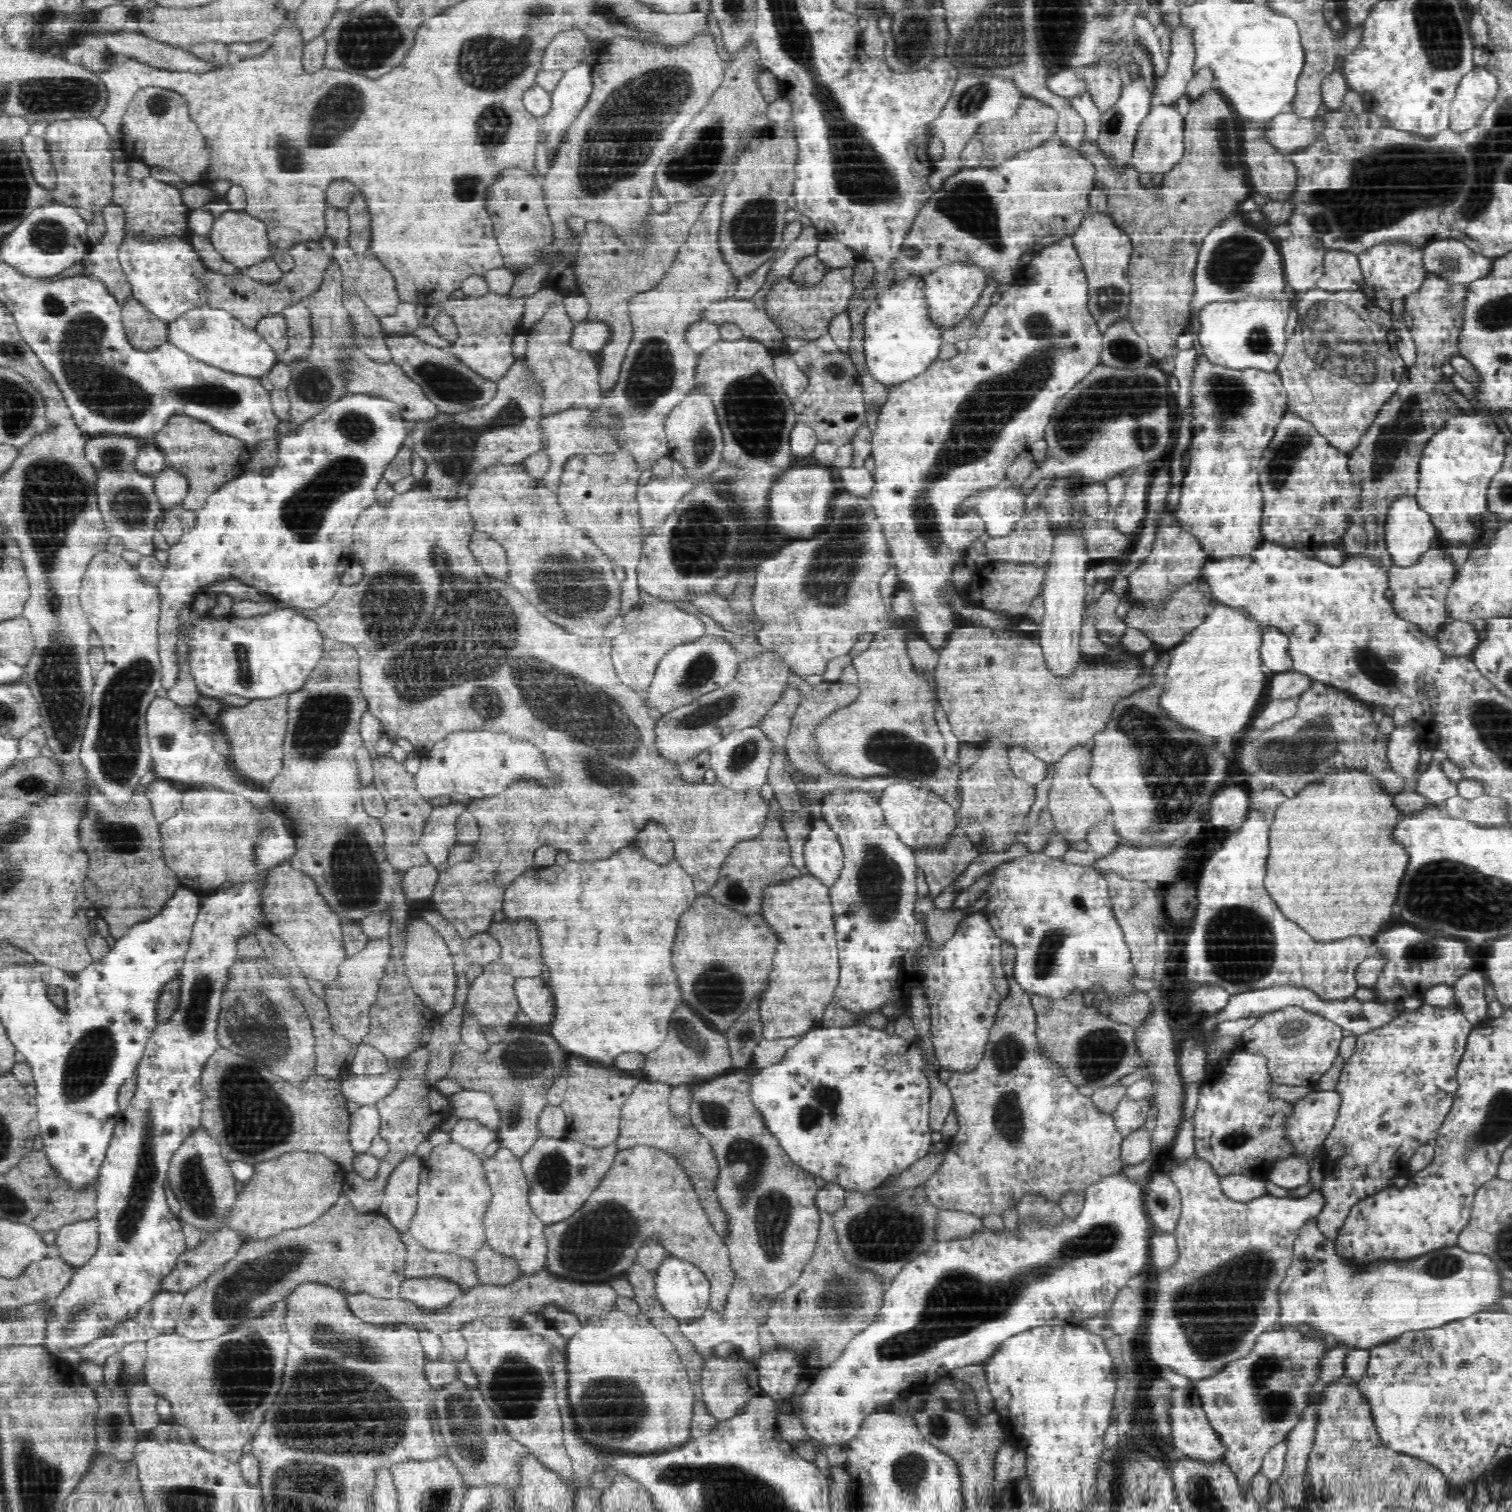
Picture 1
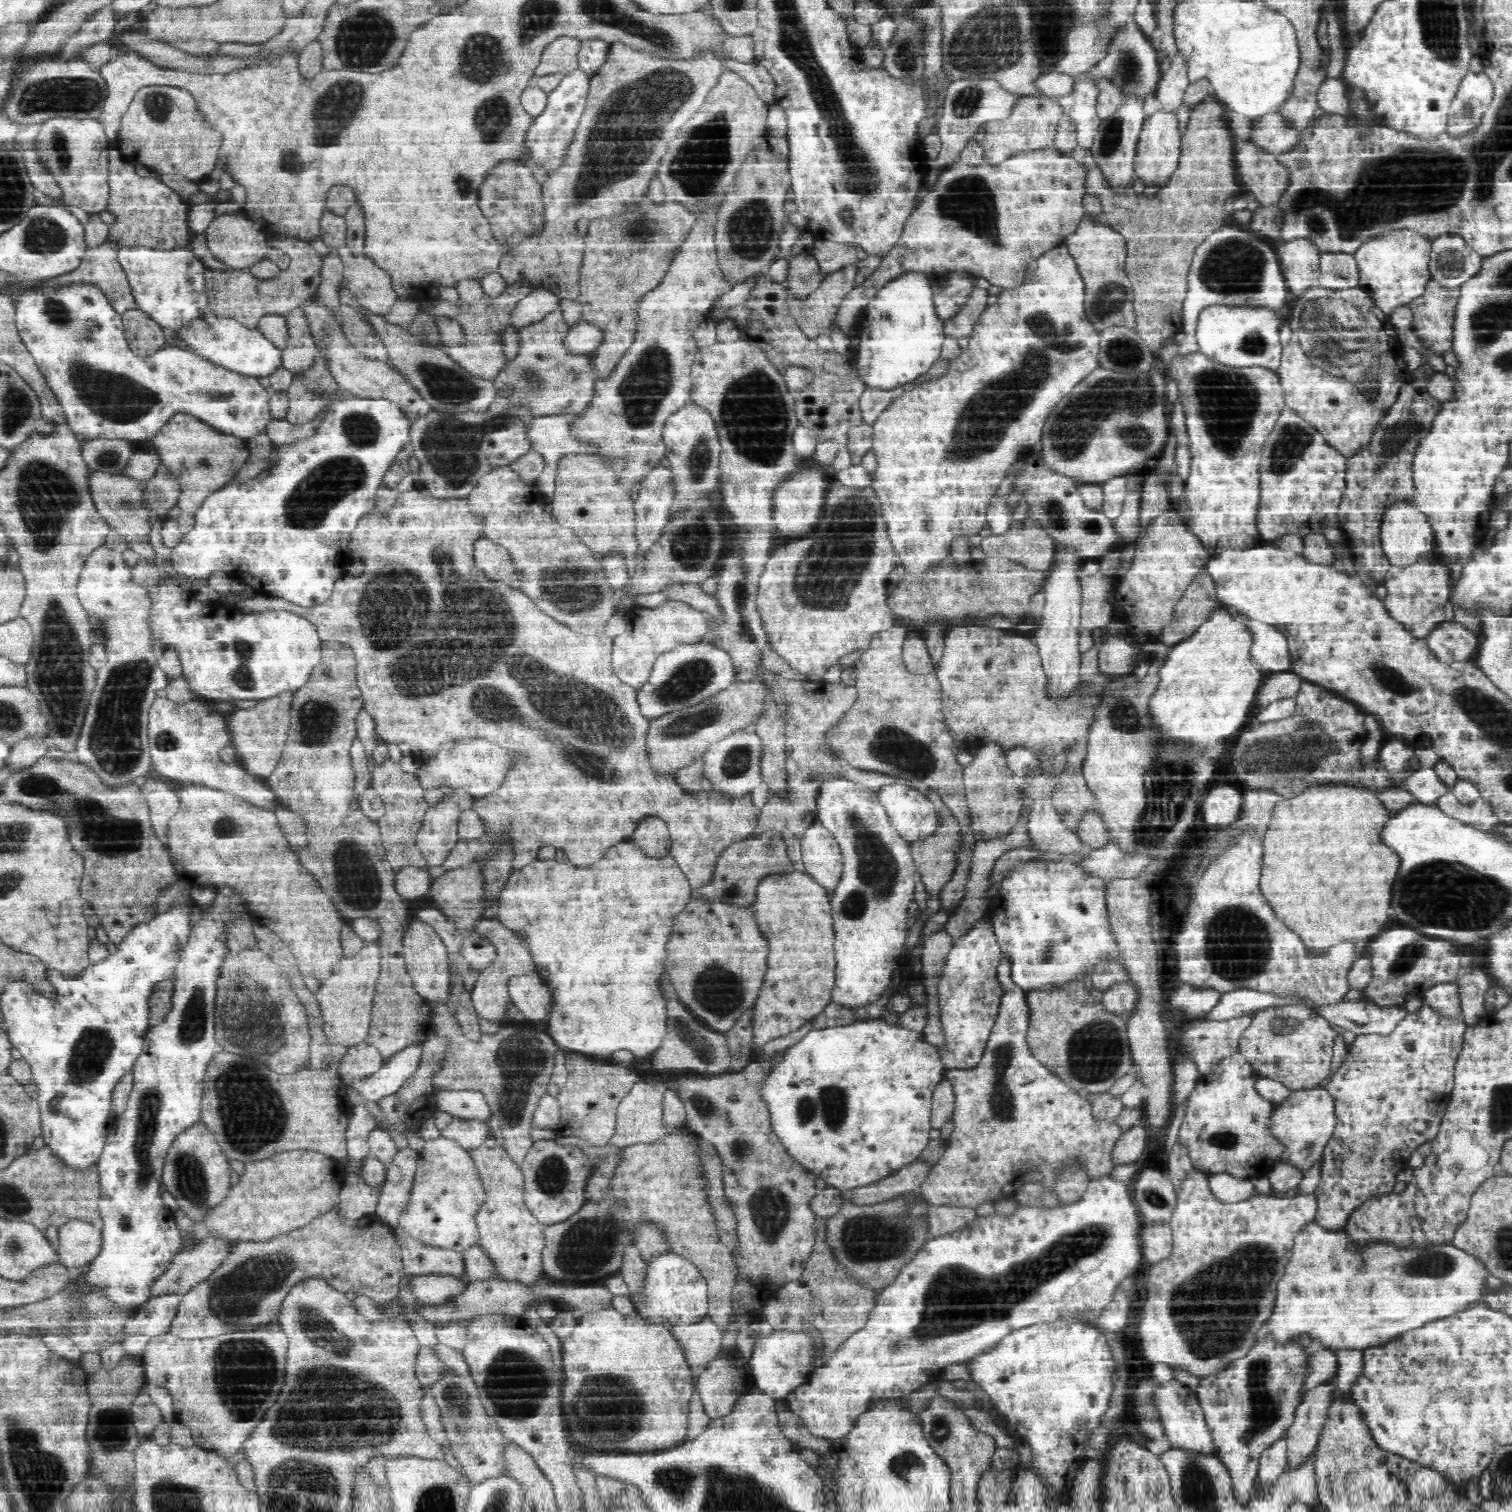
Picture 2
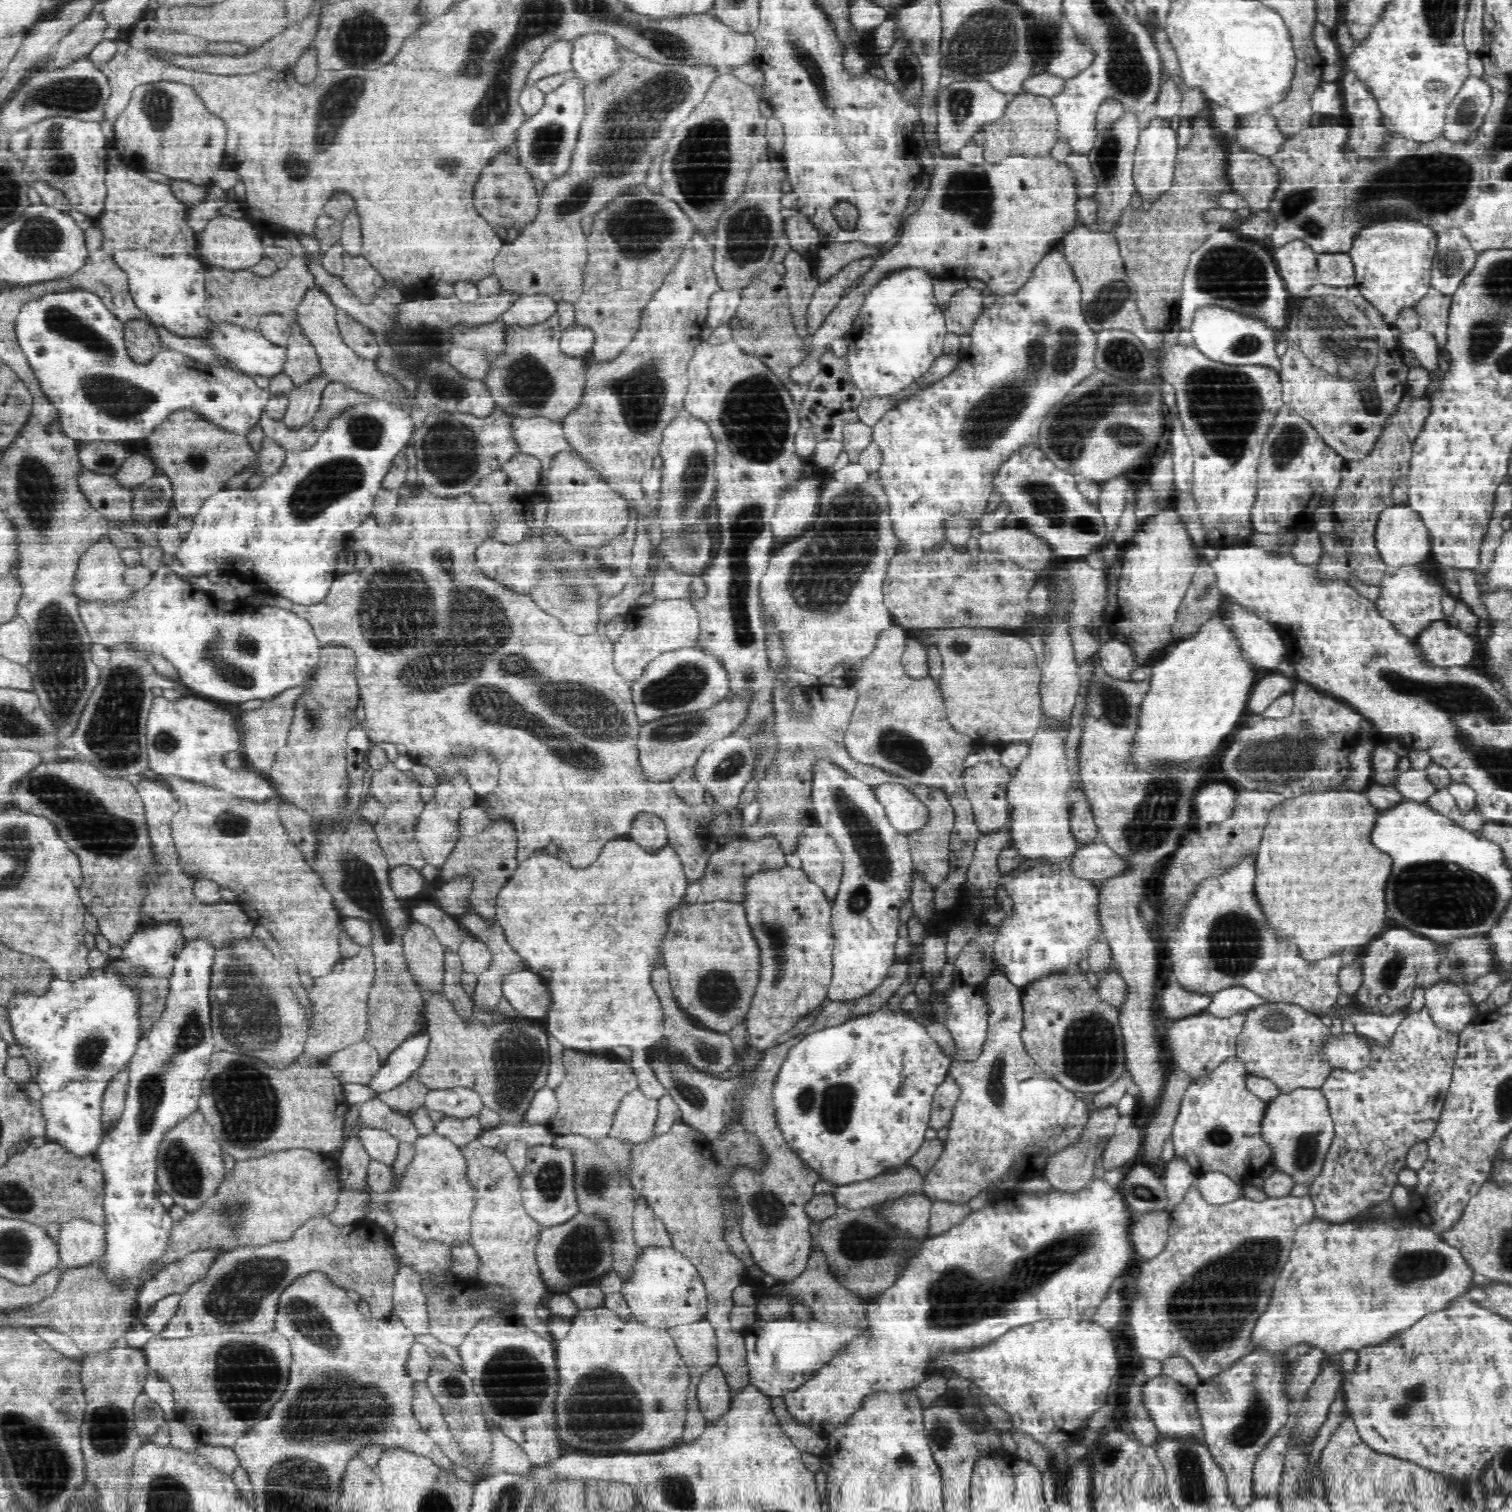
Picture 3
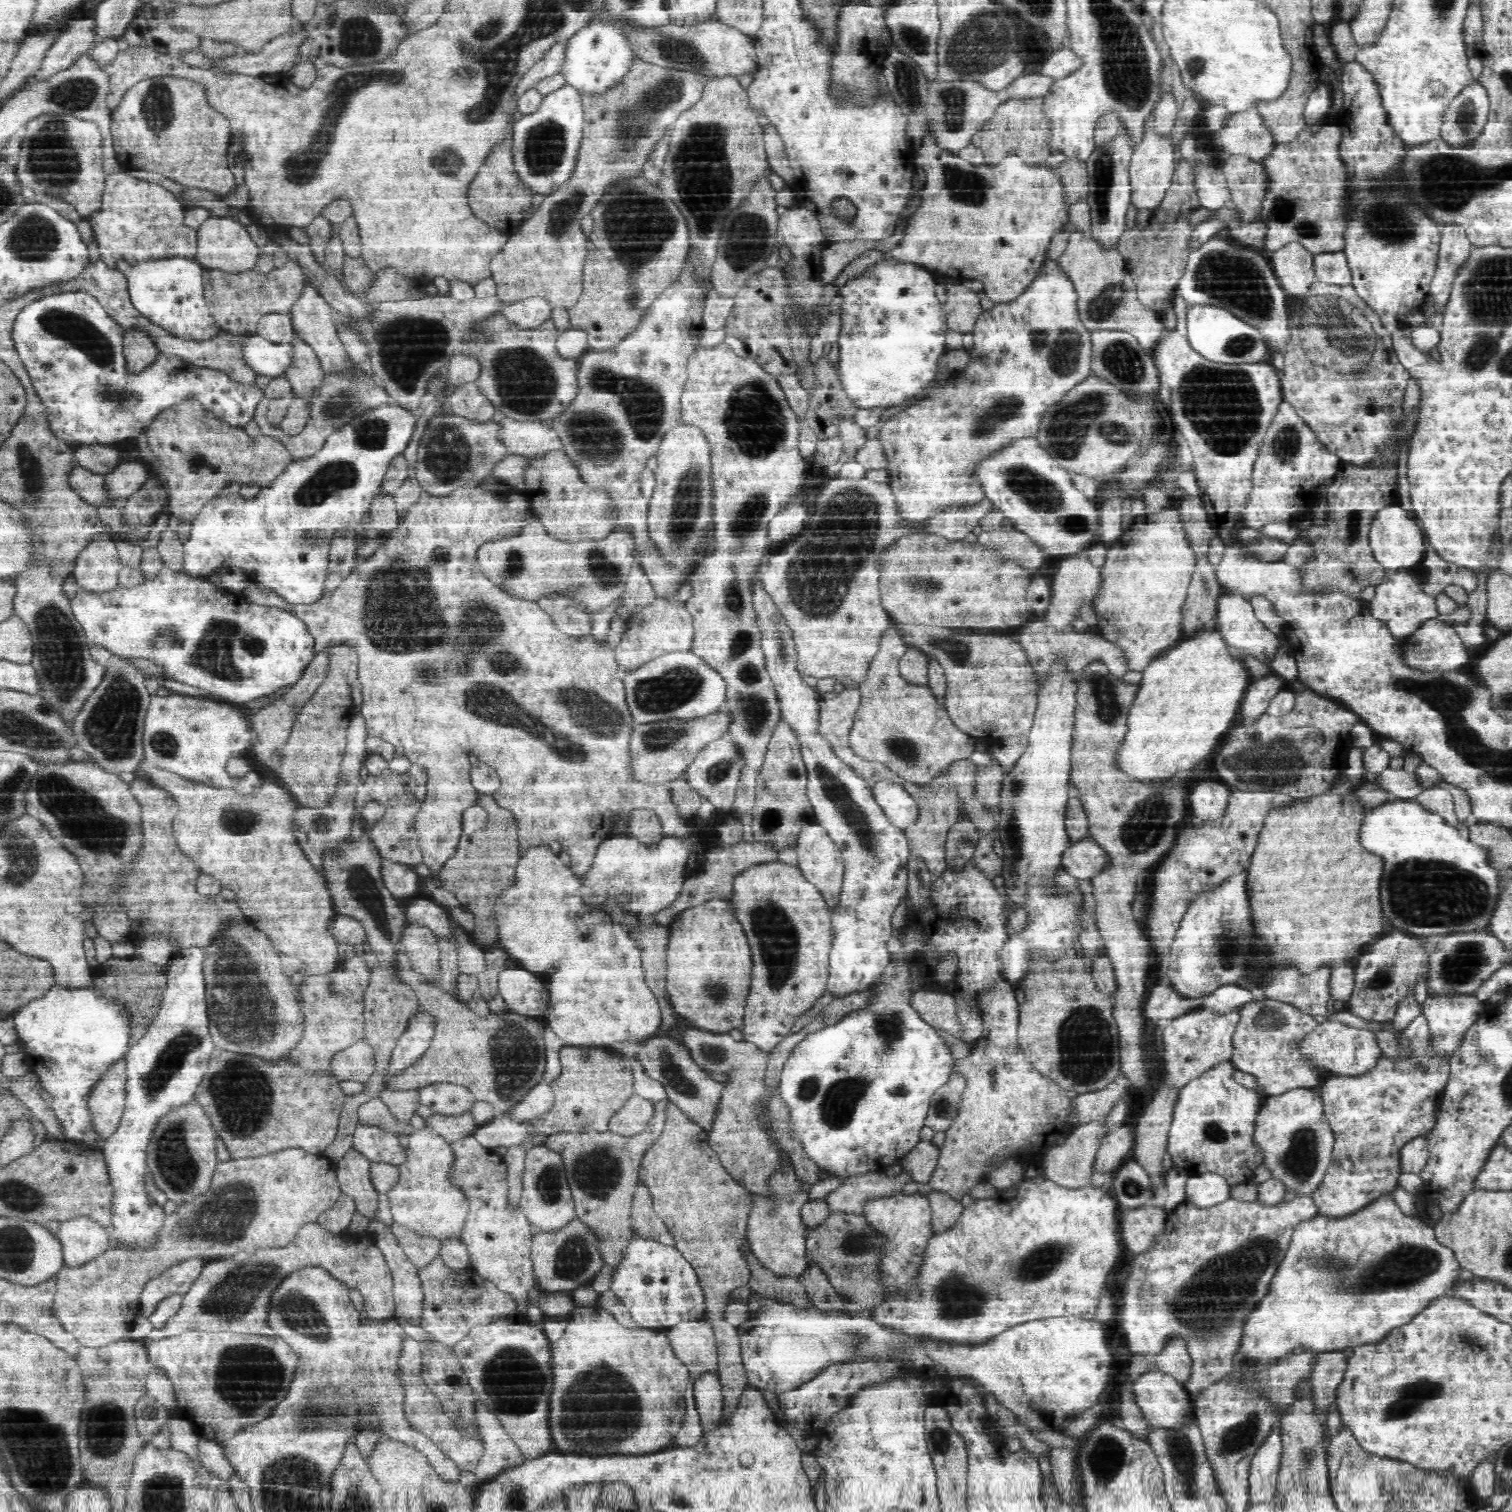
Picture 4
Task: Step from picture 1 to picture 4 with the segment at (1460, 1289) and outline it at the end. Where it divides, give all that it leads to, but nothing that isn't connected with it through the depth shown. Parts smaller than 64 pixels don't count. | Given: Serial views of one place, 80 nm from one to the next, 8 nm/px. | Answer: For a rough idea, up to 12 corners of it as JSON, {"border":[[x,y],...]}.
{"border":[[1390,1195],[1297,1224],[1238,1362],[1384,1340],[1465,1282]]}

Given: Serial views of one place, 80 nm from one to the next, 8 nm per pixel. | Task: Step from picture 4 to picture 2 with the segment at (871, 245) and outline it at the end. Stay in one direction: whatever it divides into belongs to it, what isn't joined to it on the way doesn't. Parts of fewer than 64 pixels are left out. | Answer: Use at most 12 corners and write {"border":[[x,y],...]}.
{"border":[[815,242],[812,255],[824,272],[855,265],[866,253],[852,245]]}

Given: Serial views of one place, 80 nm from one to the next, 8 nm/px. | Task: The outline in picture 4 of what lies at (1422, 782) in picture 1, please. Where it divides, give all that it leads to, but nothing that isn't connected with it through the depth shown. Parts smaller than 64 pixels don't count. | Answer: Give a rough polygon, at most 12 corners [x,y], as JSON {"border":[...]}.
{"border":[[1388,767],[1379,785],[1392,800],[1420,796],[1426,786],[1420,784],[1417,770]]}

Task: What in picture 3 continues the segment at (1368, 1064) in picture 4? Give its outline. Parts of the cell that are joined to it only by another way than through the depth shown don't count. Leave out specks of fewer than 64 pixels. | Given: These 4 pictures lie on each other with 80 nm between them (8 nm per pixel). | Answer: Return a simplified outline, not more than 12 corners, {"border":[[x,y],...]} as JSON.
{"border":[[1343,1034],[1325,1052],[1334,1069],[1366,1066],[1363,1037]]}

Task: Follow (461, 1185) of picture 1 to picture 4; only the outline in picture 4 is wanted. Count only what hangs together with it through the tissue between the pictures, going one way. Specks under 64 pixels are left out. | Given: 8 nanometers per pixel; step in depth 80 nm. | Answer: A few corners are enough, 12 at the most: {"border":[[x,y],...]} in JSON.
{"border":[[414,1131],[394,1222],[424,1238],[461,1240],[471,1200],[453,1178],[452,1144]]}

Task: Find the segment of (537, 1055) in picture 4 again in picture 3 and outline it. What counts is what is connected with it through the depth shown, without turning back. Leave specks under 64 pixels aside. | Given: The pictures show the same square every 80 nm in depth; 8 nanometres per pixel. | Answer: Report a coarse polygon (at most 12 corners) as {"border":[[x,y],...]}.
{"border":[[421,992],[431,1042],[416,1074],[470,1089],[528,1125],[547,1087],[550,1035],[523,1018],[467,1026]]}

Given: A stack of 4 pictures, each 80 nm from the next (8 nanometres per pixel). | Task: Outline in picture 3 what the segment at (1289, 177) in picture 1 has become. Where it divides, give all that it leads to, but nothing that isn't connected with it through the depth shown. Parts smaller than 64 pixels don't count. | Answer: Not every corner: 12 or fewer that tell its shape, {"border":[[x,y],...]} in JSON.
{"border":[[1228,144],[1228,176],[1251,212],[1282,188],[1270,156]]}

